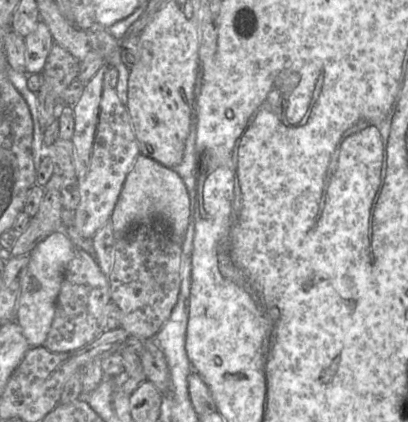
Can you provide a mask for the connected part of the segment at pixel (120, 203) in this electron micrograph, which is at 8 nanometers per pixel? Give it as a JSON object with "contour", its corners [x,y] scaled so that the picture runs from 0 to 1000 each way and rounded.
{"contour":[[[341,365],[309,417],[267,528],[289,564],[336,536],[382,519],[397,521],[444,578],[461,540],[463,512],[463,460],[444,419],[422,398]]]}

